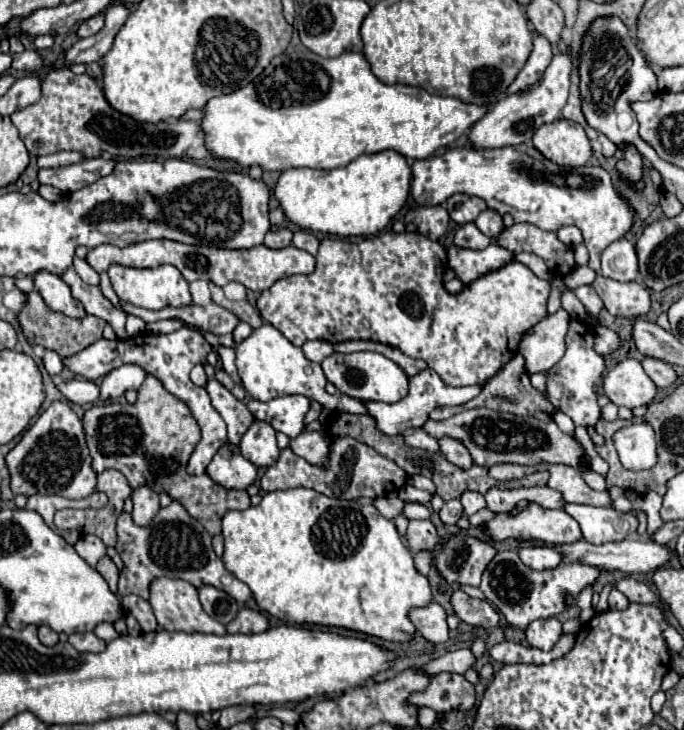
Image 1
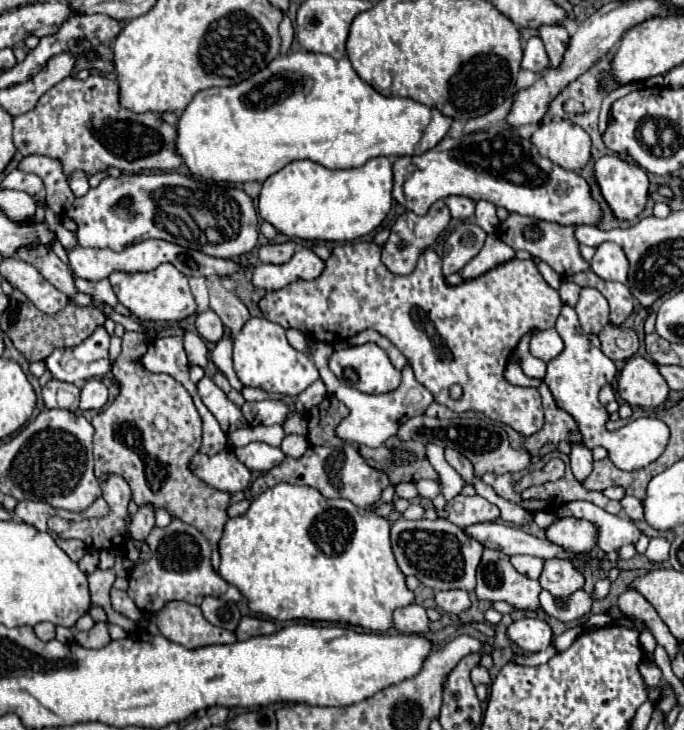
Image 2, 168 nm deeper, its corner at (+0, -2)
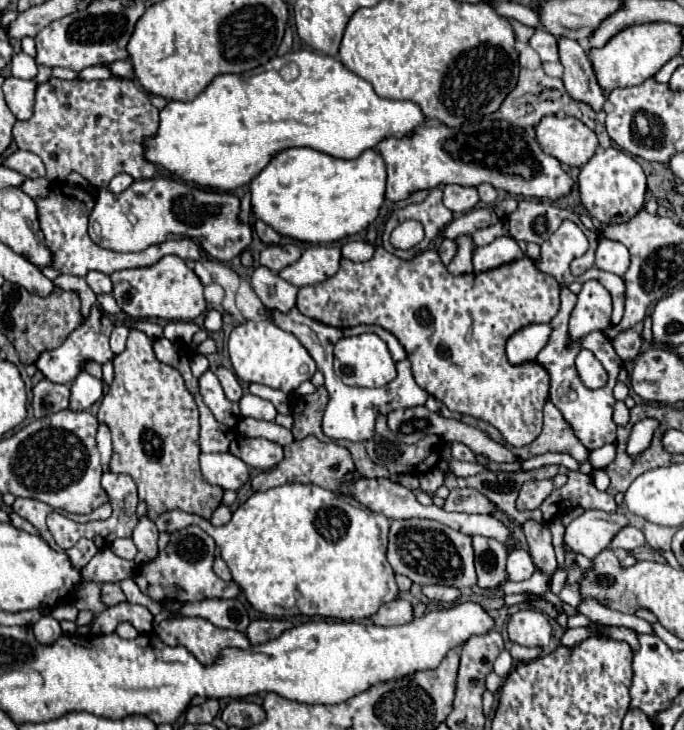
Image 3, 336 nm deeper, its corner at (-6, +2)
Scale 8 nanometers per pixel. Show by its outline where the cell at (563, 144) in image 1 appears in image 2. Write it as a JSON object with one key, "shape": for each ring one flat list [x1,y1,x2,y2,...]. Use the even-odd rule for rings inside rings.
{"shape":[[568,119,542,123,534,131,532,143,540,155,570,171,580,171,590,161,590,135]]}

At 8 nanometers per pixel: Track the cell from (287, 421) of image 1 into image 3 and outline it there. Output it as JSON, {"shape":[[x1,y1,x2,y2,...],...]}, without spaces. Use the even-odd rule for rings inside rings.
{"shape":[[252,393,242,395,242,399,238,401,238,407,240,407,242,417,264,419,264,421,274,421,274,417,276,417,274,405,270,401,266,401,266,399,262,399,262,397,252,395]]}

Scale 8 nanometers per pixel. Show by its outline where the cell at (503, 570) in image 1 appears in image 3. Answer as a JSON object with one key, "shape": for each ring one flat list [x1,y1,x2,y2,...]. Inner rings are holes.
{"shape":[[480,535,472,537,474,563,480,589,494,589,508,579,506,575,506,557,508,551,496,539,486,539]]}

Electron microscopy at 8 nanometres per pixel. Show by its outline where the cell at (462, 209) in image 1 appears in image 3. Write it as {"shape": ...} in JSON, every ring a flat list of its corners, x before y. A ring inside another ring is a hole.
{"shape":[[446,185,444,187,444,205,454,213,462,215,470,211,478,203,476,187,462,187,462,185]]}

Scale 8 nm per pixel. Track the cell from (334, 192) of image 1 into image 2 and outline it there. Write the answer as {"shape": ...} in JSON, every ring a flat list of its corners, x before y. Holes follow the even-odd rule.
{"shape":[[374,157,356,169,326,169,314,161,294,161,262,183,258,213,288,237,308,241,354,241,372,233,392,207,392,161]]}

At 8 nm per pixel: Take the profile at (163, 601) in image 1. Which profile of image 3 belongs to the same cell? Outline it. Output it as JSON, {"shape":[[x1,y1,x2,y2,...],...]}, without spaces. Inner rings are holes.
{"shape":[[200,617,162,621,154,627,154,633,170,647,186,647,202,665,212,665,224,647,250,649,250,641,244,633,214,627,210,621]]}

